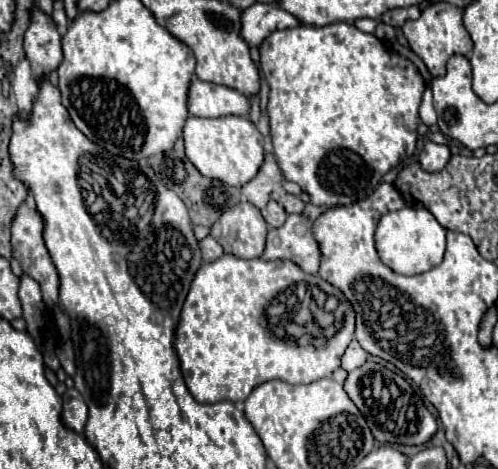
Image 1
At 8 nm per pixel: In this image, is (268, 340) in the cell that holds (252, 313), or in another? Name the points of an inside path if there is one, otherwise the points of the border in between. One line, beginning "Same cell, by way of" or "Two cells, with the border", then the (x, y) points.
Same cell, by way of (256, 329)

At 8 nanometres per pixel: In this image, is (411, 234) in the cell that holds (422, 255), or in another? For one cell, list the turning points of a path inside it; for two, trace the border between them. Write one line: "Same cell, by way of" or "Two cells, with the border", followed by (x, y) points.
Same cell, by way of (417, 249)

